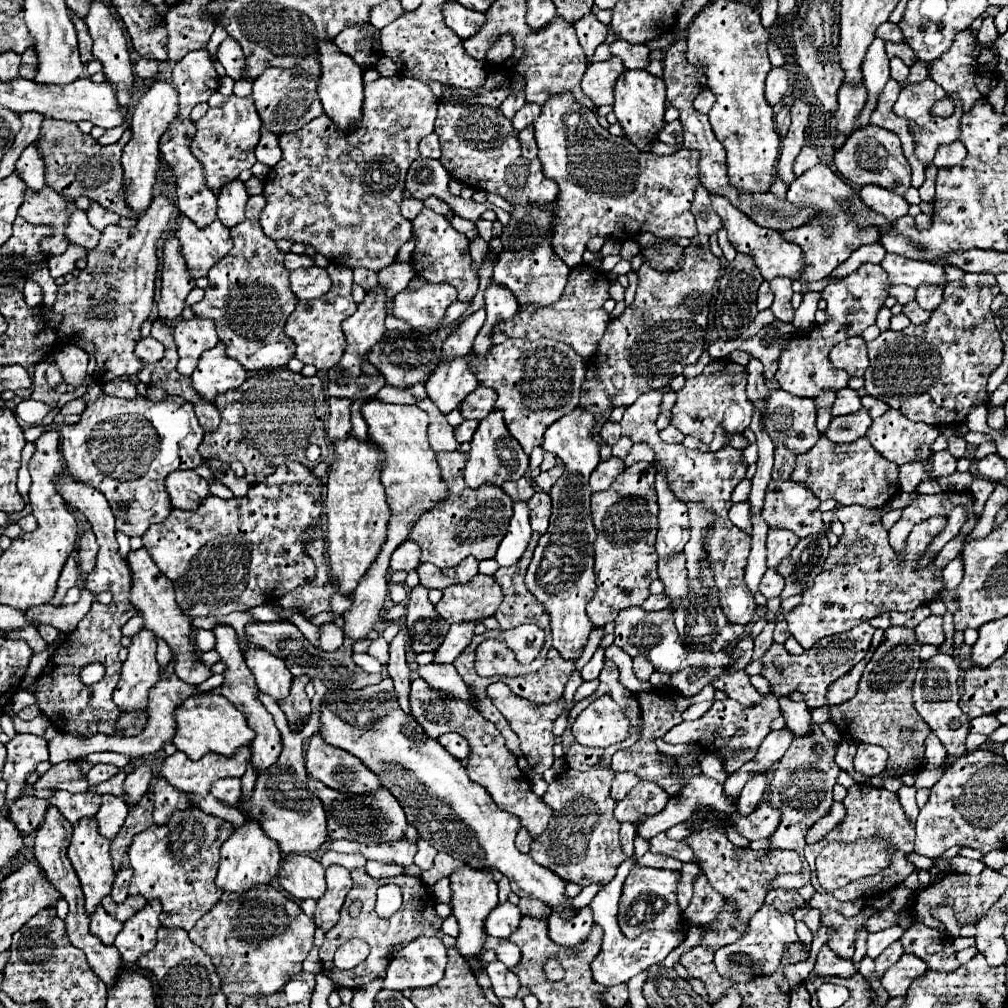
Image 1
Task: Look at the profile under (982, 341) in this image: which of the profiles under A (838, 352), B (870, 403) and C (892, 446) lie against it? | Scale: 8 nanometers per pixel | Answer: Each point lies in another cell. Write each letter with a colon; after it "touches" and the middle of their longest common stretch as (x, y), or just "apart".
A: touches (868, 359)
B: touches (879, 399)
C: touches (913, 420)

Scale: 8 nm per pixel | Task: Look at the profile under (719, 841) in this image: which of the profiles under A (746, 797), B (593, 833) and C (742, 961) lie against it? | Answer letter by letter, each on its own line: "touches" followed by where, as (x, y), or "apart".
A: apart
B: apart
C: touches (754, 913)

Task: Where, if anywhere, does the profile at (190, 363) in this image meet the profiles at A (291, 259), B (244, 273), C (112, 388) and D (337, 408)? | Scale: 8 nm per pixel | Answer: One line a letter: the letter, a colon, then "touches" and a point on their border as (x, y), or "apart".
A: apart
B: touches (214, 324)
C: apart
D: apart

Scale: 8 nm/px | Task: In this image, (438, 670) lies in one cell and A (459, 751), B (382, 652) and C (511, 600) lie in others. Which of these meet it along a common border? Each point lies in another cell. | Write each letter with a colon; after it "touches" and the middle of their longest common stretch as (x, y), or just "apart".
A: apart
B: apart
C: apart

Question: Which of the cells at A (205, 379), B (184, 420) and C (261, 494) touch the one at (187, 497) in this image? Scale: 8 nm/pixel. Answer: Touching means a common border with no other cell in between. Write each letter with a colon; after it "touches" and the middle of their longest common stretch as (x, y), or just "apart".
A: apart
B: touches (166, 487)
C: touches (190, 510)

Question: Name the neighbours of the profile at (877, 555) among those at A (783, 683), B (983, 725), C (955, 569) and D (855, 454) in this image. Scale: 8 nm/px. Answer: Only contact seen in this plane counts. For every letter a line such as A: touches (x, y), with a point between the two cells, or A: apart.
A: touches (836, 634)
B: apart
C: touches (943, 581)
D: touches (858, 504)

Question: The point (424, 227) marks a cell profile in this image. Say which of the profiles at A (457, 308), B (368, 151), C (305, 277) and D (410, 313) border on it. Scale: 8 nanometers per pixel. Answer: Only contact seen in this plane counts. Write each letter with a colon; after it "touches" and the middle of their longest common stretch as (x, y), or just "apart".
A: touches (462, 301)
B: touches (411, 228)
C: apart
D: touches (439, 283)

